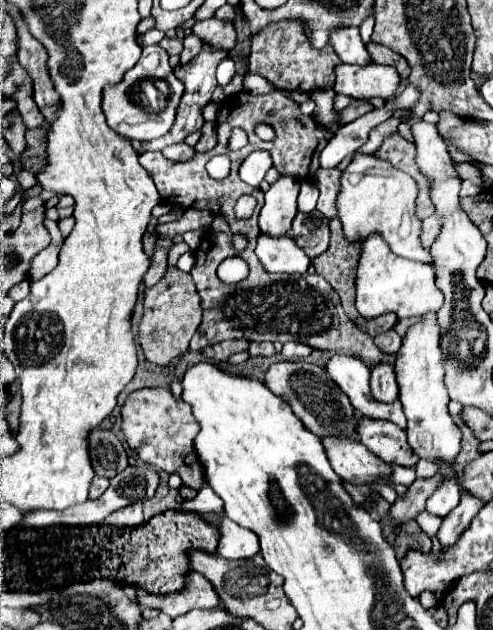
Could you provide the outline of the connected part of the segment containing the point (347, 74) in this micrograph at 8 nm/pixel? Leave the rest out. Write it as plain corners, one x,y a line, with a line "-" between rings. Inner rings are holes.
338,64
336,66
336,84
334,90
344,96
352,96
358,100
366,98
390,98
396,92
400,76
394,66
384,64

